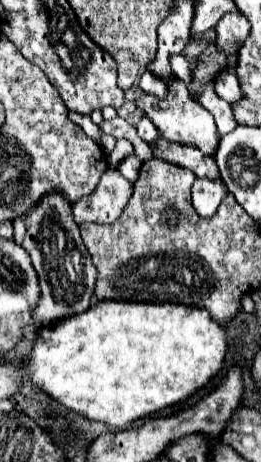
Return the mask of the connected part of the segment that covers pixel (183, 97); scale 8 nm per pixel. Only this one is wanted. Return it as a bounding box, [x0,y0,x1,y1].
[135,80,219,156]

